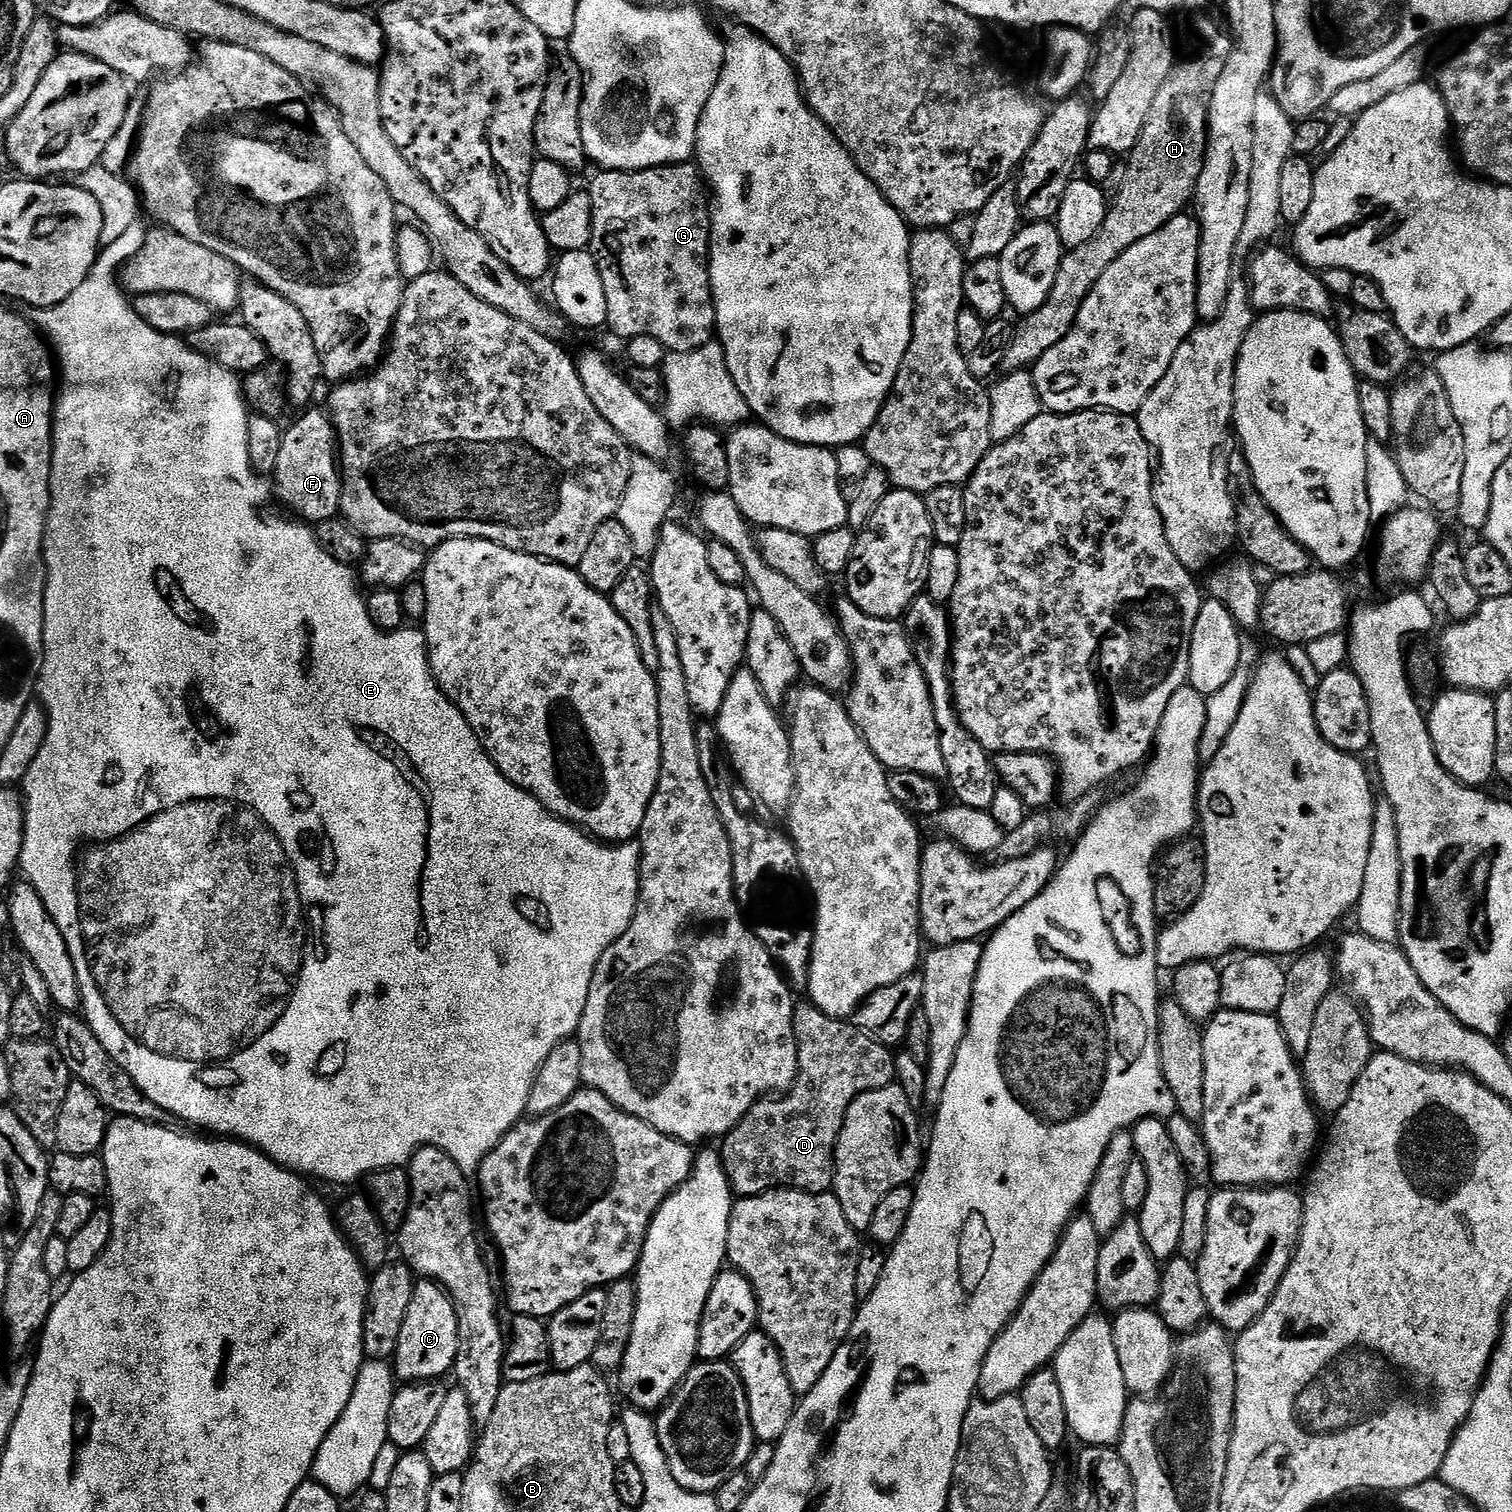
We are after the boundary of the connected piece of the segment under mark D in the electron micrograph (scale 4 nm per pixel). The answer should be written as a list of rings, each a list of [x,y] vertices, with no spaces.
[[[811,1002],[797,1003],[796,1017],[794,1018],[794,1034],[798,1042],[798,1074],[791,1088],[779,1098],[761,1098],[744,1115],[742,1122],[738,1122],[738,1126],[734,1130],[730,1130],[727,1136],[723,1137],[721,1144],[724,1145],[719,1145],[718,1151],[720,1153],[720,1161],[724,1167],[724,1173],[728,1179],[728,1184],[732,1187],[733,1193],[737,1197],[757,1196],[763,1192],[771,1192],[773,1188],[796,1188],[799,1192],[829,1191],[836,1177],[836,1143],[840,1137],[842,1126],[846,1122],[846,1110],[850,1110],[854,1098],[858,1098],[870,1090],[882,1090],[896,1079],[895,1055],[889,1045],[880,1044],[870,1034],[866,1034],[861,1028],[856,1027],[855,1023],[849,1022],[848,1020],[835,1020],[826,1014],[822,1014],[822,1010],[818,1010],[816,1005]]]

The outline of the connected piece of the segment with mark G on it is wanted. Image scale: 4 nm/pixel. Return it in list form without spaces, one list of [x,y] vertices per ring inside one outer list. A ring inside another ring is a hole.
[[[685,162],[637,172],[597,173],[586,191],[592,207],[590,251],[606,289],[607,327],[613,328],[624,342],[639,336],[658,338],[668,352],[689,352],[713,343],[717,335],[716,307],[708,273],[712,218],[710,196],[699,167]]]

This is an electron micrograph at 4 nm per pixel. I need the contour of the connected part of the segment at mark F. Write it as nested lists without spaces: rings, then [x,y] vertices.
[[[317,406],[309,407],[307,410],[301,411],[299,413],[300,416],[297,418],[296,421],[293,422],[292,425],[285,427],[283,429],[284,437],[282,438],[282,447],[280,452],[278,453],[278,463],[275,464],[274,470],[272,471],[270,480],[271,483],[274,485],[274,496],[281,500],[282,503],[285,504],[286,507],[289,508],[291,515],[293,517],[299,518],[303,523],[309,526],[315,526],[321,524],[322,522],[326,522],[327,520],[334,520],[337,519],[338,513],[340,511],[340,466],[338,463],[338,445],[336,443],[336,438],[334,435],[334,429],[332,426],[331,419],[325,411],[323,407],[316,408]]]

